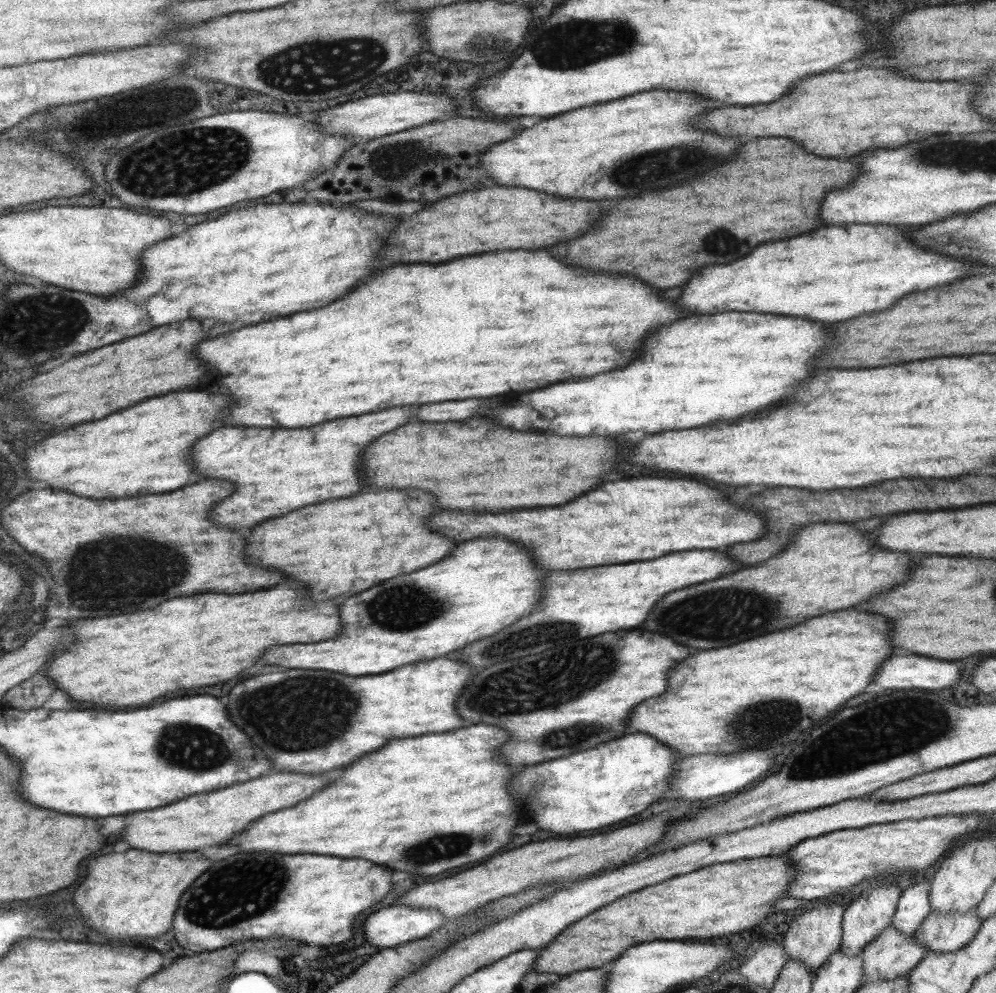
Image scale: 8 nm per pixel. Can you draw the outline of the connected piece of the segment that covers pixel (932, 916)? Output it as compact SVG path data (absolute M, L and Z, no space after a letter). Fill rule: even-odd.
M976 907L949 914L930 910L915 928L914 936L925 944L928 952L955 952L975 938L980 926Z

